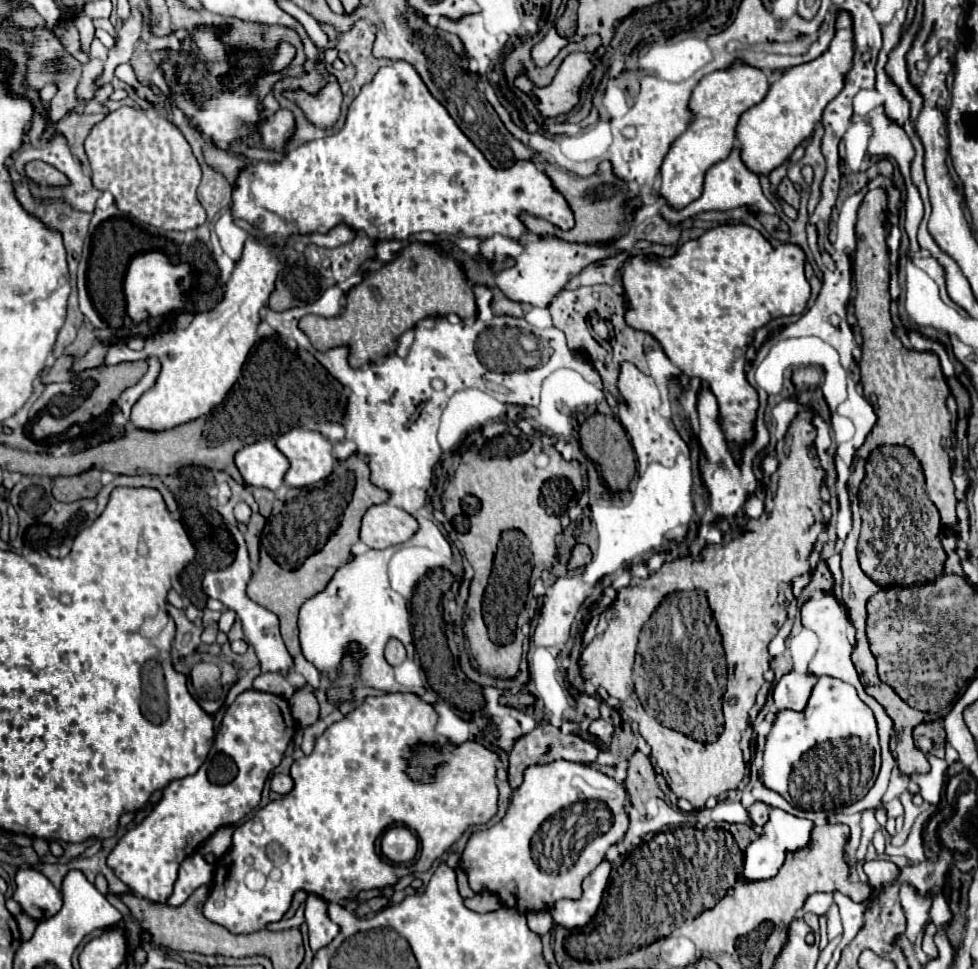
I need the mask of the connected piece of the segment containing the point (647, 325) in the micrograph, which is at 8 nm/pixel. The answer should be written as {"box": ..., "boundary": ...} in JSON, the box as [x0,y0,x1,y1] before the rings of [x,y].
{"box":[621,223,811,461],"boundary":[[[727,223],[707,229],[699,239],[685,241],[675,255],[667,257],[665,265],[649,257],[635,255],[621,269],[623,295],[627,299],[627,323],[631,323],[631,327],[639,327],[639,331],[651,333],[673,365],[689,377],[699,377],[711,387],[719,401],[725,437],[731,443],[737,461],[739,447],[753,437],[753,421],[759,405],[757,391],[745,379],[745,347],[755,329],[775,317],[797,315],[805,309],[811,289],[803,265],[805,253],[797,245],[785,243],[773,247],[757,229],[743,223]]]}

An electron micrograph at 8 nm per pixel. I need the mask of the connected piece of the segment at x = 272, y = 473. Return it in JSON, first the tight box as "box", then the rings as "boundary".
{"box":[235,441,289,491],"boundary":[[[257,441],[235,455],[237,469],[247,485],[277,491],[289,469],[287,457],[271,441]]]}

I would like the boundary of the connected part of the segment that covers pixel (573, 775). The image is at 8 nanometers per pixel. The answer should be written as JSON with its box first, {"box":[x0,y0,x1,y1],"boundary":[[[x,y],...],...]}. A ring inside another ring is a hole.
{"box":[461,761,629,913],"boundary":[[[553,761],[553,763],[549,763],[549,765],[533,765],[533,767],[527,767],[527,769],[525,769],[525,779],[523,779],[523,783],[521,783],[521,785],[519,785],[519,787],[513,791],[513,797],[511,797],[511,803],[509,803],[507,815],[505,815],[505,817],[503,817],[503,819],[501,819],[497,825],[489,827],[487,831],[479,831],[477,835],[473,835],[473,837],[469,839],[469,843],[467,843],[465,851],[463,851],[463,855],[461,855],[461,869],[467,873],[469,887],[471,887],[475,893],[481,893],[481,891],[491,891],[491,893],[495,893],[495,895],[501,899],[501,903],[505,903],[507,907],[513,907],[513,909],[517,909],[517,911],[523,911],[523,913],[529,913],[531,909],[533,909],[533,911],[545,911],[545,909],[553,907],[553,905],[555,905],[559,899],[571,899],[571,901],[579,899],[579,895],[583,893],[583,889],[581,889],[581,883],[583,883],[583,879],[585,879],[585,877],[587,877],[587,875],[589,875],[589,873],[591,873],[591,871],[593,871],[593,869],[595,869],[595,867],[597,867],[597,865],[599,865],[599,863],[605,859],[605,851],[607,851],[607,849],[609,849],[613,843],[617,843],[619,839],[623,839],[623,835],[625,835],[625,833],[627,833],[627,829],[629,829],[629,817],[627,817],[627,813],[625,813],[625,801],[627,801],[627,791],[625,791],[625,787],[623,787],[621,783],[617,783],[613,777],[609,777],[609,775],[605,775],[605,773],[601,773],[601,771],[597,771],[597,769],[589,767],[589,765],[585,765],[585,763],[573,763],[573,761]],[[591,821],[609,821],[609,831],[601,831],[601,833],[599,833],[599,827],[597,827],[597,823],[591,823]],[[573,825],[577,825],[577,827],[579,827],[579,833],[583,831],[581,835],[577,835],[577,843],[573,843],[573,829],[571,829]]]}

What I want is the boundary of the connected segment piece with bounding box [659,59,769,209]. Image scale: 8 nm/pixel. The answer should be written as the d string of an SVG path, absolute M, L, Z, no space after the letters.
M735 59L731 67L713 71L705 75L693 89L689 109L693 111L693 121L687 131L675 139L663 165L661 165L661 187L659 193L665 195L669 205L683 209L687 203L695 201L703 191L705 173L715 163L727 159L735 147L735 127L741 115L757 105L769 91L767 73L759 67L751 67L743 59Z

